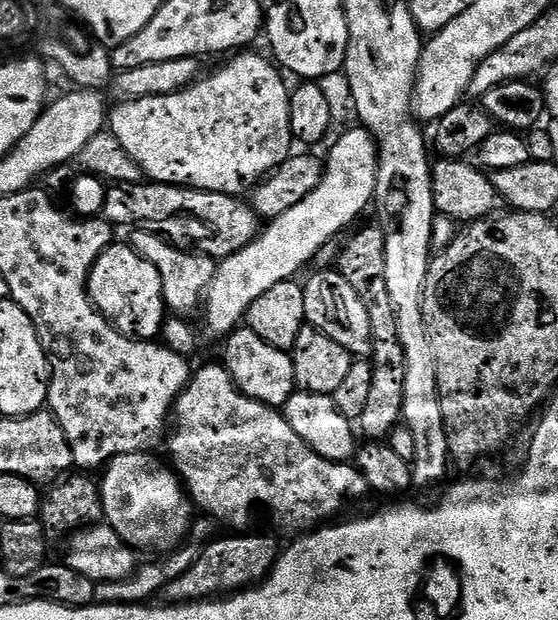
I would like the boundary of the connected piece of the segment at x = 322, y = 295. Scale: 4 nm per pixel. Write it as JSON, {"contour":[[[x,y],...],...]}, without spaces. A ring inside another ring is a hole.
{"contour":[[[322,268],[317,272],[319,274],[312,275],[302,286],[307,323],[315,330],[324,332],[324,336],[336,340],[336,344],[340,344],[340,348],[347,350],[351,356],[369,355],[374,341],[364,302],[360,300],[360,296],[356,296],[352,284],[348,284],[348,280],[344,280],[337,269]]]}

